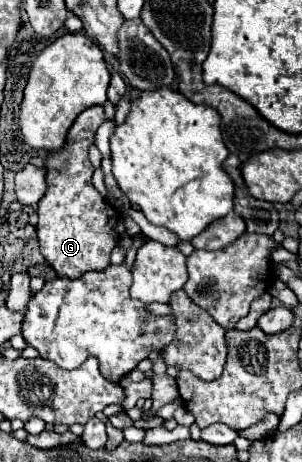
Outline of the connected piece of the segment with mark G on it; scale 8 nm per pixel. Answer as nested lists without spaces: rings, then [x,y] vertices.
[[[101,105],[85,109],[71,125],[65,147],[51,153],[45,161],[47,193],[39,201],[37,209],[37,237],[43,257],[57,271],[59,277],[77,279],[83,273],[107,269],[111,265],[109,253],[121,239],[119,233],[105,233],[109,225],[109,203],[91,183],[93,165],[87,157],[87,149],[95,139],[95,131],[105,119],[107,117]]]

